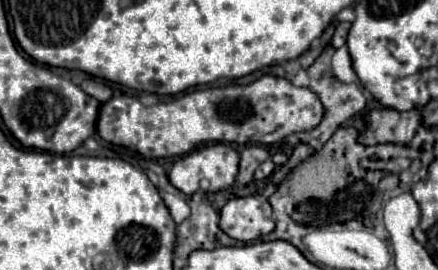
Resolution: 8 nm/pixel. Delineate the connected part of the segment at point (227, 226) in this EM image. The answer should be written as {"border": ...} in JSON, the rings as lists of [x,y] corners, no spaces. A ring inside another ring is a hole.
{"border":[[[259,194],[230,199],[220,211],[220,229],[232,239],[254,241],[274,229],[272,207]]]}

